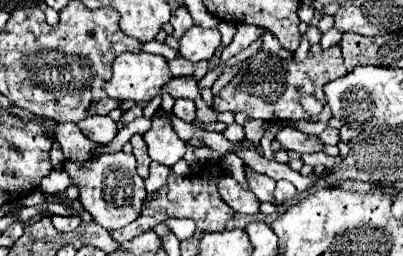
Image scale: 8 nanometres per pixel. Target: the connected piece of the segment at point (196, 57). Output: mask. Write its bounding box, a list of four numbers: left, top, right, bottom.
[179,25,221,63]

